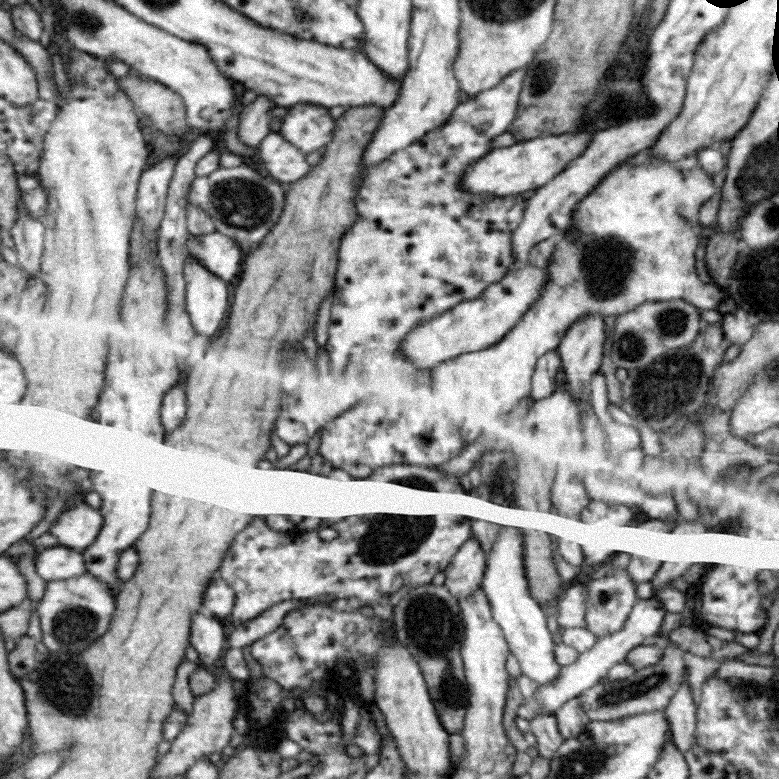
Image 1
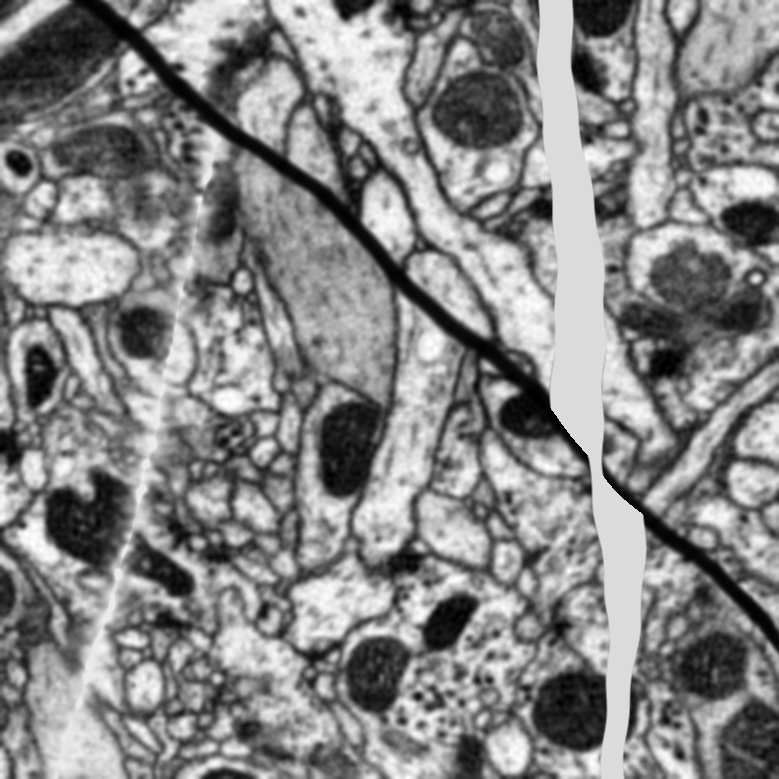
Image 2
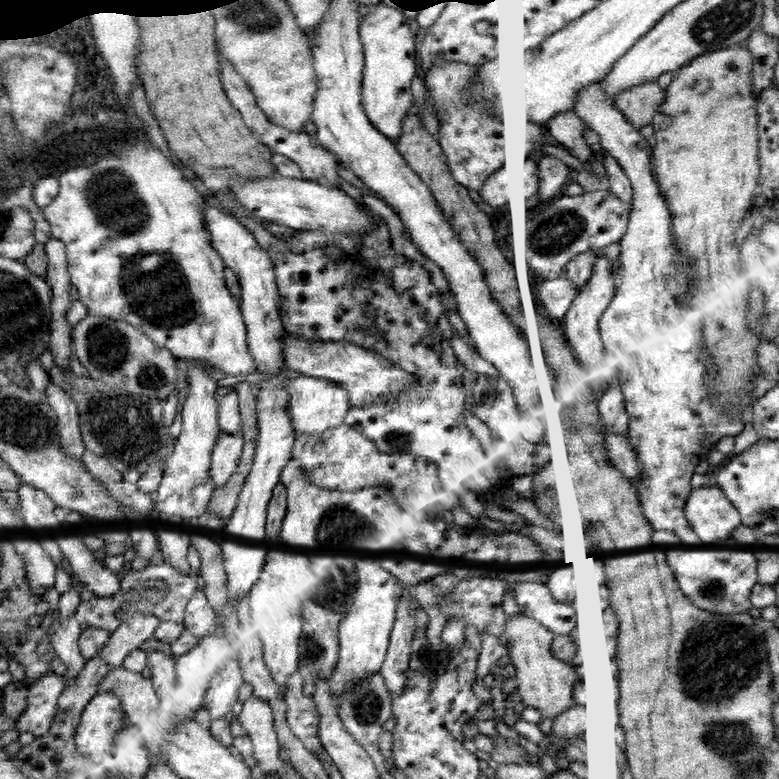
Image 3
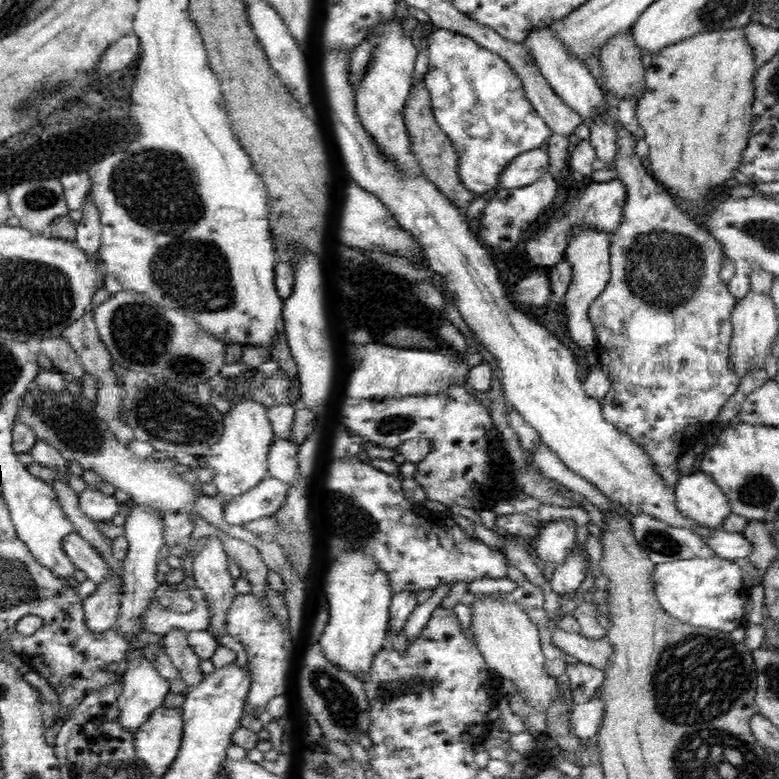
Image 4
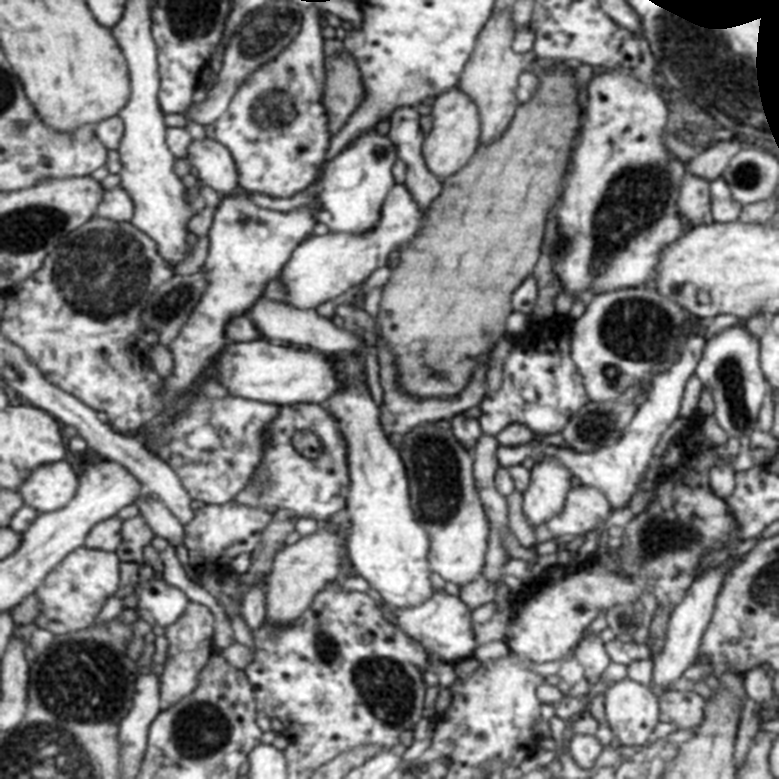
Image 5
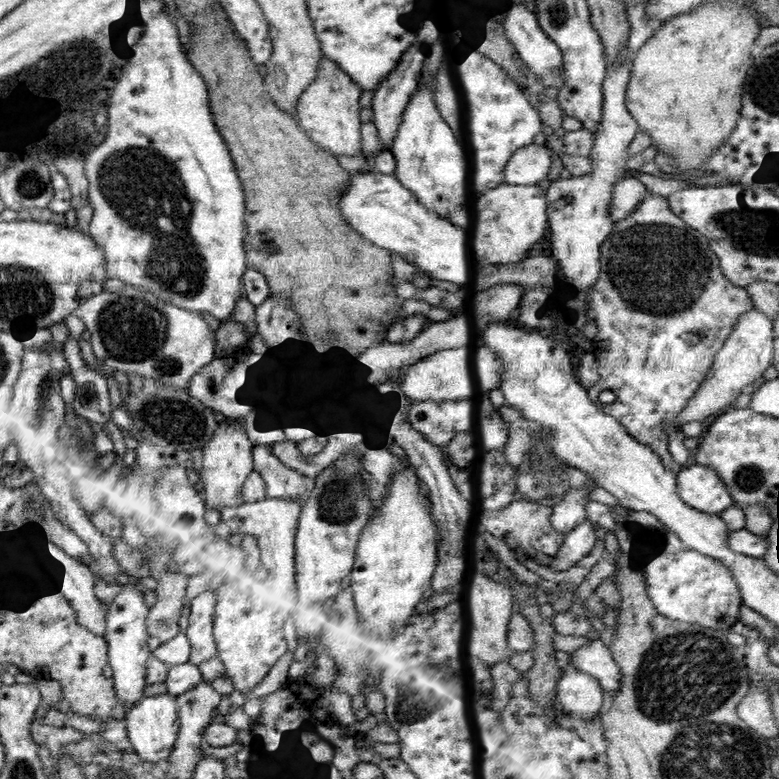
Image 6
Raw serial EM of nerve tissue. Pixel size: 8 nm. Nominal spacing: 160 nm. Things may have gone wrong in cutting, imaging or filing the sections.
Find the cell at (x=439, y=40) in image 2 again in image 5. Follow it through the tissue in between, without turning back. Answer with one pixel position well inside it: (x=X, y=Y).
(x=343, y=89)

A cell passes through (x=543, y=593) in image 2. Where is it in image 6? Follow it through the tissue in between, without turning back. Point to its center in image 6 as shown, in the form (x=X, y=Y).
(x=526, y=527)

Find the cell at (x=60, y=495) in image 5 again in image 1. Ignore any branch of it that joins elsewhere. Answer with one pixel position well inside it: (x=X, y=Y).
(x=76, y=527)

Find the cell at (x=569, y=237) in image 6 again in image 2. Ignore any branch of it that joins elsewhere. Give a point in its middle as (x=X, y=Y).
(x=651, y=183)

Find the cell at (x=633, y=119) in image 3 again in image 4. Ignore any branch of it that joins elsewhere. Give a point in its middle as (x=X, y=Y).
(x=623, y=63)

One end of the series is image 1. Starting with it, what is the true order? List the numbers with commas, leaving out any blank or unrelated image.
1, 3, 4, 6, 5, 2

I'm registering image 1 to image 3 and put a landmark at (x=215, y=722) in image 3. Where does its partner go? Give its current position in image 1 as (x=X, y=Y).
(x=549, y=750)

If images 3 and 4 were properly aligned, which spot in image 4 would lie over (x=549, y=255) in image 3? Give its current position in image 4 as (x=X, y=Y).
(x=542, y=243)

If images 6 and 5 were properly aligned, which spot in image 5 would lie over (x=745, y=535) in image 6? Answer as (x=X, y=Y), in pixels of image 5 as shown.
(x=22, y=538)

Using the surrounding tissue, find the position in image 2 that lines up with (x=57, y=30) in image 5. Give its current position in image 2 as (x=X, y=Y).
(x=730, y=26)

